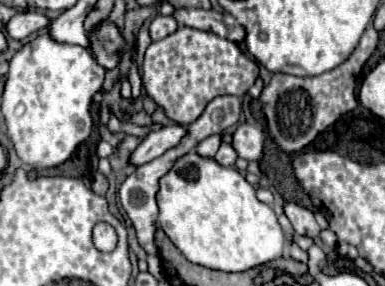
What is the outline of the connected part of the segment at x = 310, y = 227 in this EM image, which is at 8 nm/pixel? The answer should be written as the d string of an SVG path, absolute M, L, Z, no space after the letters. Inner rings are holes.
M289 202L289 204L285 204L285 214L291 220L291 224L293 224L293 228L295 228L297 234L309 236L309 238L317 238L319 236L321 228L315 222L315 216L313 216L311 210L307 210L307 208L299 206L299 204Z

